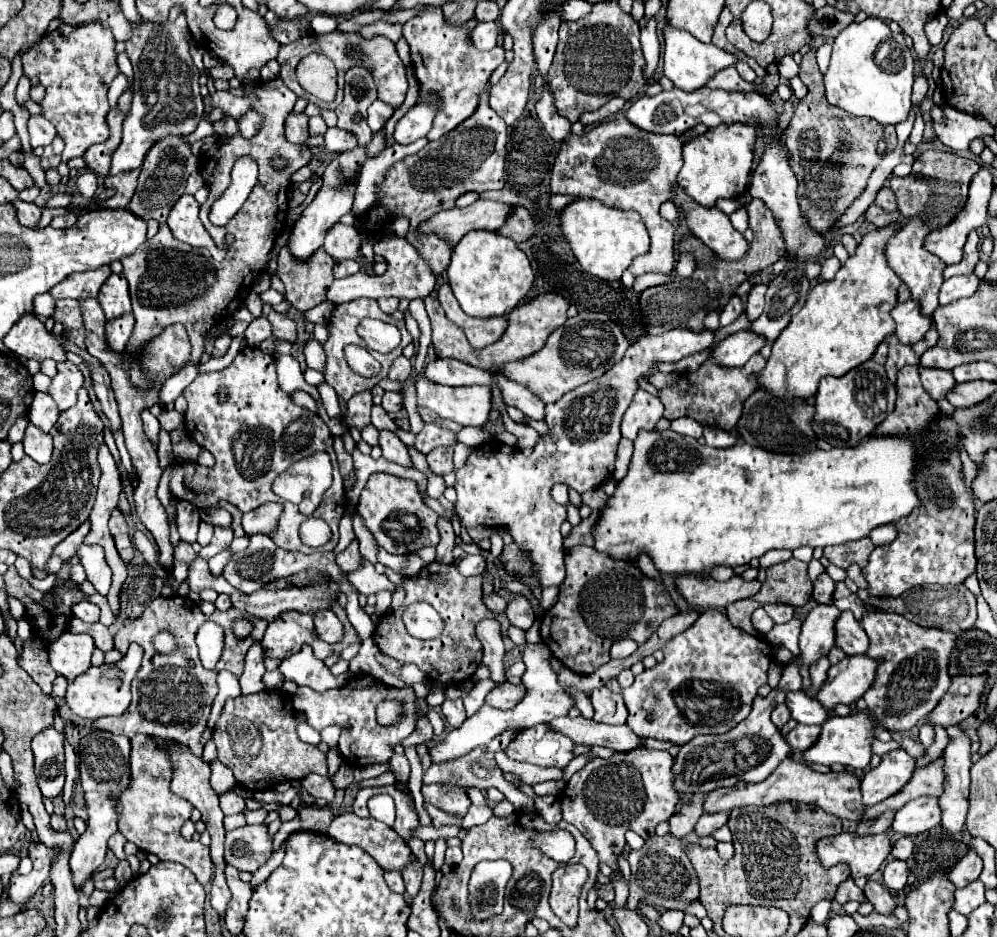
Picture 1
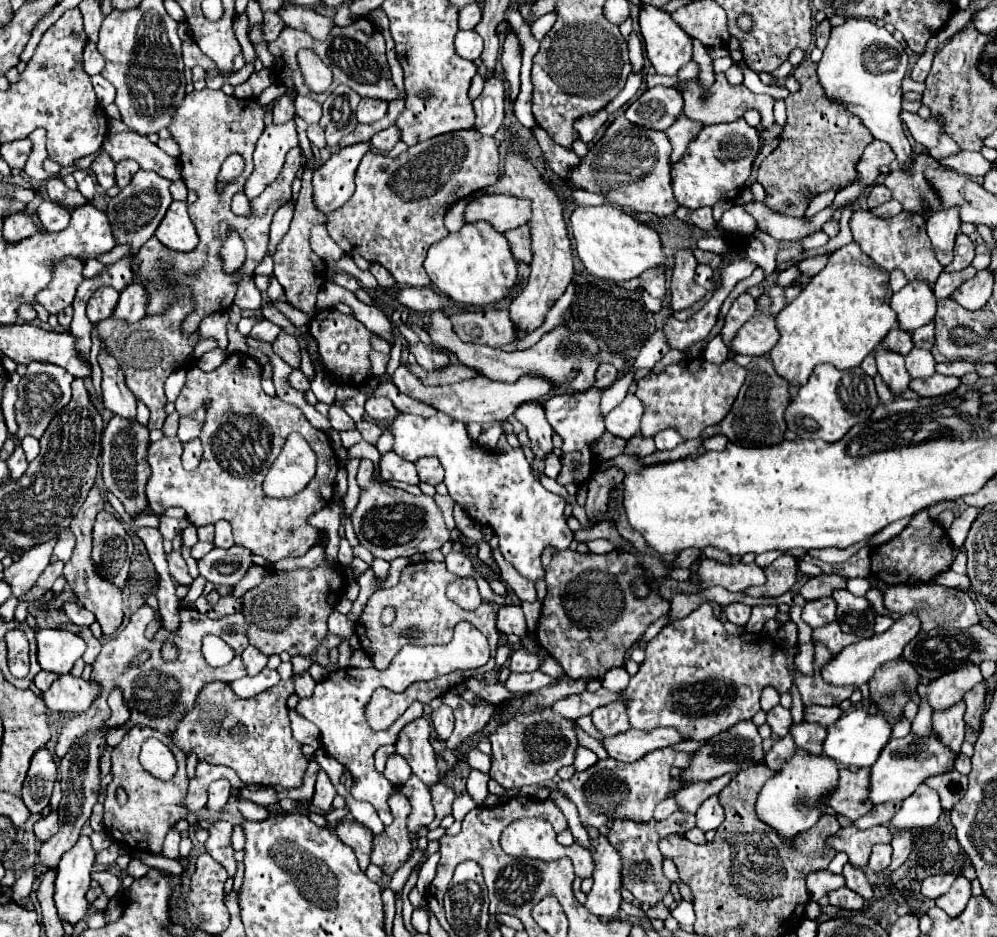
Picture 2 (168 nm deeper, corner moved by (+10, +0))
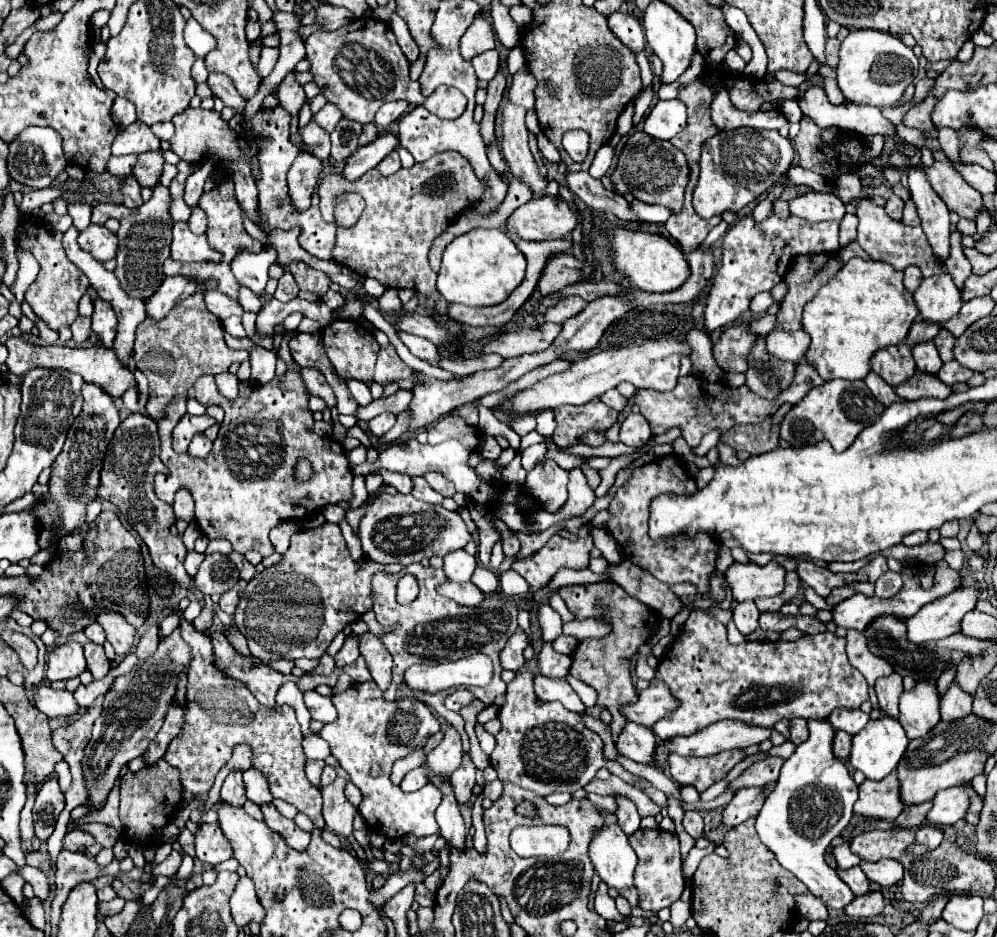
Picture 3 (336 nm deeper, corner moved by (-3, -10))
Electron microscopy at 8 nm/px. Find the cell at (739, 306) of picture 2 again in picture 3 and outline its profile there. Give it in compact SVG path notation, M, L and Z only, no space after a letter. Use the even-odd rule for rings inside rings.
M735 323L719 337L717 343L713 343L713 359L725 373L747 371L747 355L757 339L747 329L749 329L747 323Z

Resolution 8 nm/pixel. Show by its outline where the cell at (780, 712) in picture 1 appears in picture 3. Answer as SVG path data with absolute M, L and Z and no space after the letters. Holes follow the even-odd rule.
M791 719L791 741L795 745L801 745L803 741L807 741L807 737L809 737L807 721L805 719Z

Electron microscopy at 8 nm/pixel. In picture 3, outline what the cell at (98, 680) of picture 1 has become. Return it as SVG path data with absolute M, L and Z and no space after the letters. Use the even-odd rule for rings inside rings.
M39 685L33 691L33 705L47 717L67 717L79 711L79 705L69 691L55 691L49 685Z

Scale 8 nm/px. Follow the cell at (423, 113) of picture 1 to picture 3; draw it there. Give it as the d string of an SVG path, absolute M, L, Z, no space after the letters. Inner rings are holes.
M393 151L391 155L387 155L387 157L379 163L379 167L377 167L377 171L379 171L381 175L393 175L393 173L397 173L399 169L401 169L401 163L399 163L397 151Z

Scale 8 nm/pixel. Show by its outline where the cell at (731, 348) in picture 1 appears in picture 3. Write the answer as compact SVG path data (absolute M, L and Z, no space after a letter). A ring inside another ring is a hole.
M771 331L767 335L767 351L783 361L799 363L805 359L811 337L803 331Z

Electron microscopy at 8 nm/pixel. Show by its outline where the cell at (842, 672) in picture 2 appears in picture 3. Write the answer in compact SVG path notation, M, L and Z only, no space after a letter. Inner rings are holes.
M963 585L947 597L927 603L923 609L919 609L917 615L907 619L907 639L919 645L931 639L943 639L959 633L963 615L975 609L979 595L981 587Z

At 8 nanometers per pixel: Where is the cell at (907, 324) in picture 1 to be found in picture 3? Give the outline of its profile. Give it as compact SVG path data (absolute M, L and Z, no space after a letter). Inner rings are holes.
M945 271L943 275L933 275L921 281L915 291L915 303L919 307L921 319L945 323L953 315L957 315L963 305L963 299L951 275Z

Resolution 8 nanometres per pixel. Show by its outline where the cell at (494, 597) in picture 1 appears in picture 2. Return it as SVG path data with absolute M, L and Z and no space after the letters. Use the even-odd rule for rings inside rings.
M460 579L450 583L448 587L450 589L446 591L446 595L462 609L478 609L478 605L482 605L482 597L474 579Z

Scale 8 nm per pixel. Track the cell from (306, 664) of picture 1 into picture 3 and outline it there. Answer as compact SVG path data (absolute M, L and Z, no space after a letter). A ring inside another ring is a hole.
M305 691L305 707L311 713L311 719L321 723L331 723L337 719L337 711L331 703L331 697L323 697L315 691Z

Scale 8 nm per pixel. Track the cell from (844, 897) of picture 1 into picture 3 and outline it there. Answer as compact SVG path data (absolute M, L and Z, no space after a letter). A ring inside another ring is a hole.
M871 891L867 895L859 895L845 907L845 913L855 917L855 919L865 919L865 917L875 917L883 911L883 893L881 891Z

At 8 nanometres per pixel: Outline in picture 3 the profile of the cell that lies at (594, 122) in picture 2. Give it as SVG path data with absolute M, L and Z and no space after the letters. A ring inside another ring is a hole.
M603 145L603 147L597 151L597 155L595 155L595 159L593 159L593 165L589 167L589 175L591 175L593 179L601 179L601 177L609 171L611 159L613 159L613 149L611 149L609 145Z

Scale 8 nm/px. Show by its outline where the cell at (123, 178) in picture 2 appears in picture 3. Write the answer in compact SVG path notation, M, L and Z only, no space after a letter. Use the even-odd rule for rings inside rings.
M161 149L143 153L143 155L139 155L139 159L133 167L133 177L137 179L137 183L141 187L155 187L163 173L163 165L165 165L165 159L163 159Z

